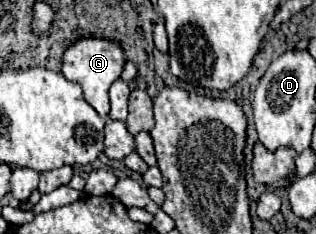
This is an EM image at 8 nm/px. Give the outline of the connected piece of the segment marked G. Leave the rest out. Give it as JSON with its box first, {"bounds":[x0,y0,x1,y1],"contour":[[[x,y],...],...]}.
{"bounds":[62,37,126,119],"contour":[[[82,37],[66,47],[62,53],[62,75],[68,81],[76,81],[84,89],[84,99],[98,111],[102,119],[108,119],[108,87],[120,77],[126,63],[124,49],[118,41]]]}

